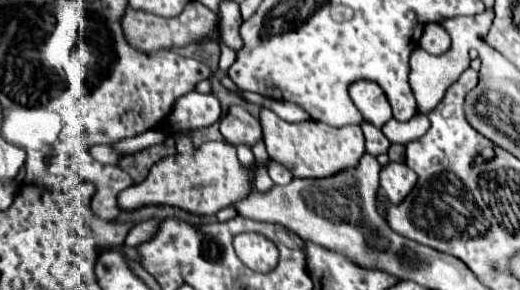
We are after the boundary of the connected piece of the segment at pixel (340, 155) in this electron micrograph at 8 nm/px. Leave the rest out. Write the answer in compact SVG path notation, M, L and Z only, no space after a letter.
M261 112L259 114L259 122L261 122L261 128L263 128L263 140L265 140L265 146L267 146L267 152L271 156L271 160L277 160L281 162L283 166L277 162L268 162L268 172L275 185L287 185L293 179L293 176L297 178L323 178L323 176L331 176L347 166L355 166L357 160L363 156L365 152L365 146L363 146L363 132L361 132L361 126L357 124L349 124L349 126L343 126L343 128L331 128L329 124L321 124L321 122L315 122L315 120L305 120L305 122L285 122L281 120L275 112Z

